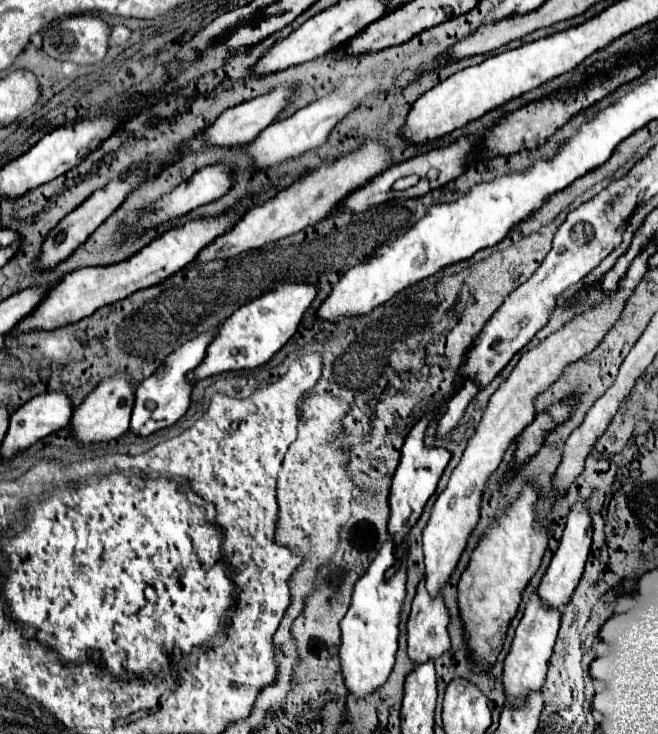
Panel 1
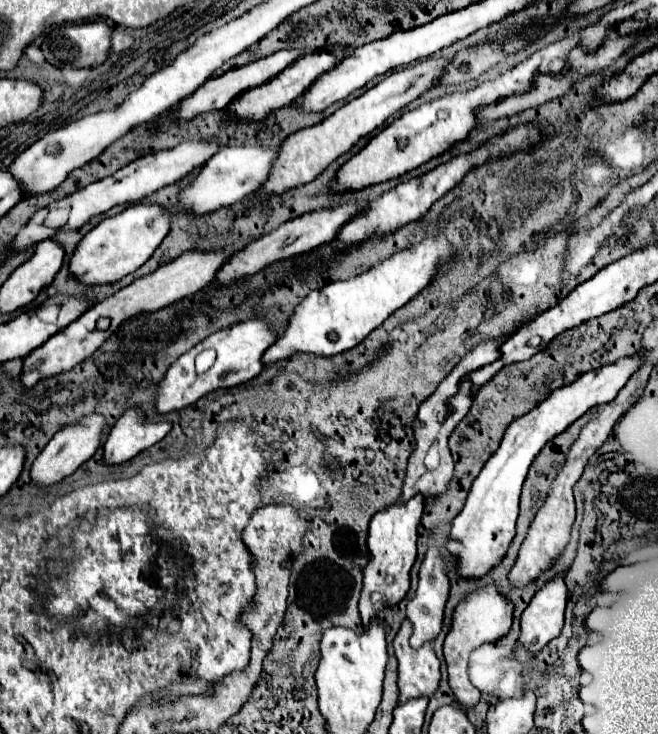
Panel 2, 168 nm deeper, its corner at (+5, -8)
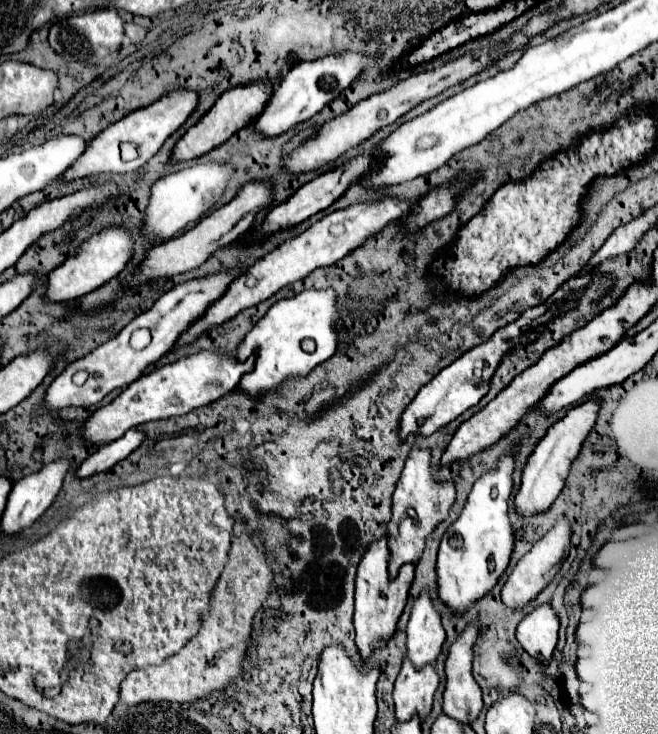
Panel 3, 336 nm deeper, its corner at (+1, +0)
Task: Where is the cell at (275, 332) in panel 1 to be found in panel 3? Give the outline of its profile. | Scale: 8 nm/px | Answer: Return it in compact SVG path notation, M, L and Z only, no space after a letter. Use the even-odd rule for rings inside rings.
M199 350L197 354L179 358L173 364L161 366L151 374L143 374L133 384L129 384L111 404L107 404L105 410L97 410L97 414L89 418L89 434L85 434L85 438L95 444L107 444L143 422L187 414L193 408L205 406L233 392L239 386L241 376L253 370L253 364L253 354L245 362L239 362L237 356L227 350Z

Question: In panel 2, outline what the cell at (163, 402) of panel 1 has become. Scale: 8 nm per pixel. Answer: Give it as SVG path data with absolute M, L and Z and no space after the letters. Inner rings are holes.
M127 410L117 420L103 446L103 462L123 464L163 440L169 430L169 422L147 422L141 418L141 410Z

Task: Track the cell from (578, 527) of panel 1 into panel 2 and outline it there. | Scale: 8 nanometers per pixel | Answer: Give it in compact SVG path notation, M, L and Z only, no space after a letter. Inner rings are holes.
M563 576L547 582L521 614L519 642L537 654L547 642L557 638L563 628L567 586Z

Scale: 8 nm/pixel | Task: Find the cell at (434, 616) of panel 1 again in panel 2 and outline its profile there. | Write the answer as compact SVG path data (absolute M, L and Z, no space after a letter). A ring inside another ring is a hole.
M409 620L403 622L401 630L393 640L395 656L399 660L399 704L407 702L409 698L433 696L439 688L439 660L431 648L431 644L423 644L419 650L409 648L411 624Z

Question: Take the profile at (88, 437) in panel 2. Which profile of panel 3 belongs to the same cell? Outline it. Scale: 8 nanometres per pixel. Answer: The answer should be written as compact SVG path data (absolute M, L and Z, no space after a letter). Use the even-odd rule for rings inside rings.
M61 456L61 458L45 464L39 472L33 472L33 474L29 474L29 476L25 476L23 480L15 482L15 484L13 484L13 490L11 490L11 494L9 494L9 500L7 500L7 508L5 508L5 512L3 512L1 530L3 530L5 534L17 534L17 532L21 532L25 526L33 524L33 522L51 506L51 502L55 500L57 492L59 492L61 486L63 486L63 478L65 478L65 474L69 472L69 468L71 468L71 462L69 462L65 456Z

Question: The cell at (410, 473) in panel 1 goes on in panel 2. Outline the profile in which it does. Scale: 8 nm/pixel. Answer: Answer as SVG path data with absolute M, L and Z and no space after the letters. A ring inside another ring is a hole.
M413 496L405 504L393 504L377 512L369 526L369 562L363 570L363 588L359 598L361 624L367 626L381 610L399 604L409 590L409 572L417 558L417 526L423 516L423 496Z

